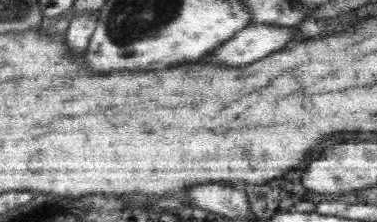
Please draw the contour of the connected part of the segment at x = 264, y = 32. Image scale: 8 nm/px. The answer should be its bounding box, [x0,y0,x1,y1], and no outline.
[204,23,296,66]

